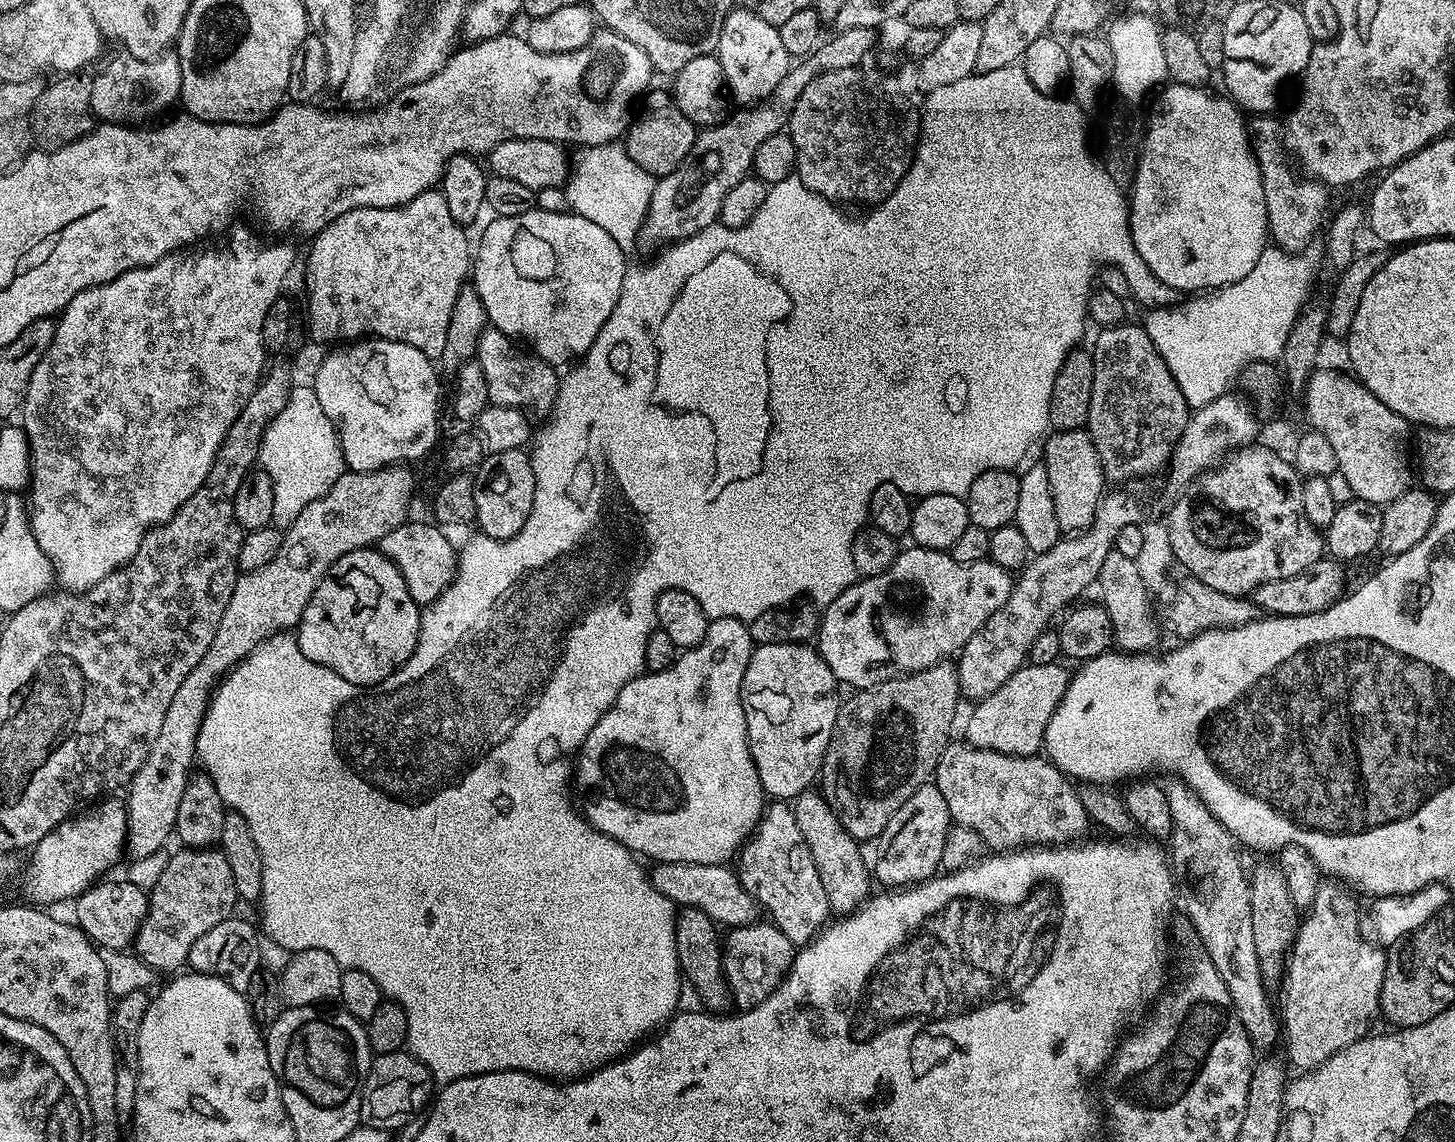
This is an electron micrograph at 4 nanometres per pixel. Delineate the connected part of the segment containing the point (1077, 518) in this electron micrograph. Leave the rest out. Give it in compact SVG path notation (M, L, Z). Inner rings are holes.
M1075 428L1065 432L1056 430L1051 434L1052 437L1049 435L1043 441L1045 444L1042 463L1048 470L1050 490L1054 494L1054 506L1060 519L1061 529L1075 534L1090 526L1101 500L1104 499L1106 495L1105 474L1102 462L1099 460L1098 450L1095 449L1091 434L1087 430L1084 428Z

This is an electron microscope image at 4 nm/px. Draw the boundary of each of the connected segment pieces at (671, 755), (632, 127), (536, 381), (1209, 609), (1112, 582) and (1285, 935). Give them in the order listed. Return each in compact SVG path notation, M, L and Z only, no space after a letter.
M732 616L718 618L709 623L703 642L681 651L676 661L668 668L660 672L641 674L624 685L624 689L618 694L612 707L602 714L602 718L590 730L584 745L575 757L576 764L574 760L575 775L577 772L584 780L596 780L599 776L604 776L609 790L616 792L616 800L612 796L604 796L593 806L590 820L597 829L607 832L619 844L625 844L632 853L639 854L641 857L649 856L652 862L723 865L731 856L733 859L739 853L745 841L756 831L756 826L760 823L760 817L764 815L766 807L766 793L758 778L758 770L752 761L752 752L748 749L748 727L744 717L744 704L740 701L742 678L748 659L752 656L753 647L754 641L748 633L748 624L745 621L736 620Z
M671 91L651 92L643 97L644 109L640 117L627 125L622 143L628 150L628 156L638 162L642 170L649 172L652 168L669 168L673 172L689 159L695 149L698 128L690 122L690 118L686 118L686 114L682 114L682 110L678 110Z
M489 327L482 334L476 347L476 356L486 374L488 398L496 406L518 406L522 400L532 400L536 408L551 409L558 391L557 369L535 354L523 356L516 348L511 336L502 334L498 329Z
M1169 561L1155 572L1153 578L1151 576L1150 588L1155 597L1157 594L1160 598L1167 597L1171 600L1168 618L1172 629L1188 632L1184 634L1194 634L1213 627L1233 627L1249 615L1241 599L1231 598L1221 591L1214 590L1212 586L1207 586L1180 561Z
M1115 550L1110 551L1104 559L1104 569L1100 571L1100 579L1098 581L1098 588L1108 592L1108 597L1105 598L1104 604L1102 603L1107 623L1109 620L1116 627L1116 638L1120 641L1119 647L1132 654L1140 654L1145 650L1151 649L1148 647L1156 640L1156 620L1152 617L1152 604L1148 601L1148 596L1150 598L1150 588L1146 583L1146 576L1144 578L1143 574L1140 573L1140 566L1139 563L1129 562L1122 553Z
M1264 860L1253 872L1250 872L1248 885L1250 906L1252 907L1252 925L1254 926L1254 950L1260 963L1260 975L1265 981L1281 979L1282 961L1289 955L1298 927L1298 912L1284 887L1284 875L1280 873L1279 863Z

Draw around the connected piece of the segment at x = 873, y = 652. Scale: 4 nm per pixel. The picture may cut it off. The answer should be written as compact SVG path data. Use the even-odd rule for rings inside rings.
M911 546L899 553L895 562L877 576L857 579L847 592L838 594L834 602L823 609L818 624L818 651L839 681L863 685L871 668L893 664L904 674L920 672L959 653L964 644L988 620L993 619L1009 603L1013 577L991 560L959 564L947 551ZM848 631L860 632L857 640L848 640Z

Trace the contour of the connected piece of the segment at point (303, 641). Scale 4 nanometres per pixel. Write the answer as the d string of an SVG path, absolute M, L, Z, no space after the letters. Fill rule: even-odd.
M369 546L332 565L314 590L294 639L306 658L334 670L351 684L371 686L392 675L394 665L416 647L421 615L421 605L410 594L398 566Z

